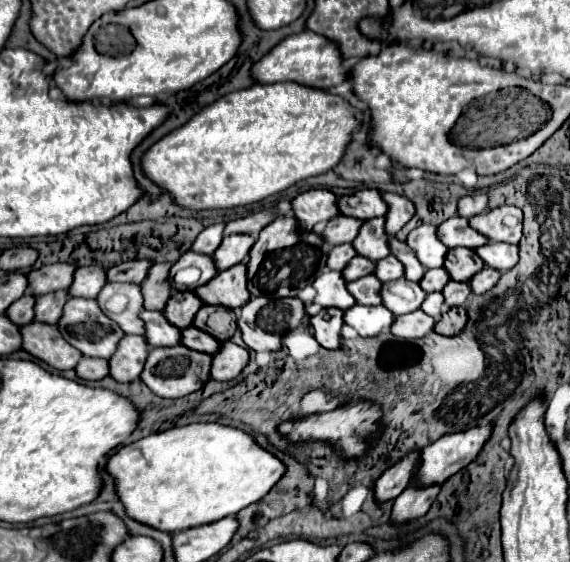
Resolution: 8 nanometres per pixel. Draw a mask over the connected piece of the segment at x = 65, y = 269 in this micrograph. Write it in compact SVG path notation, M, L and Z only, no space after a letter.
M52 263L38 271L30 271L28 291L38 297L38 295L46 295L58 289L68 289L70 281L74 281L74 271L76 271L76 265L72 263Z

